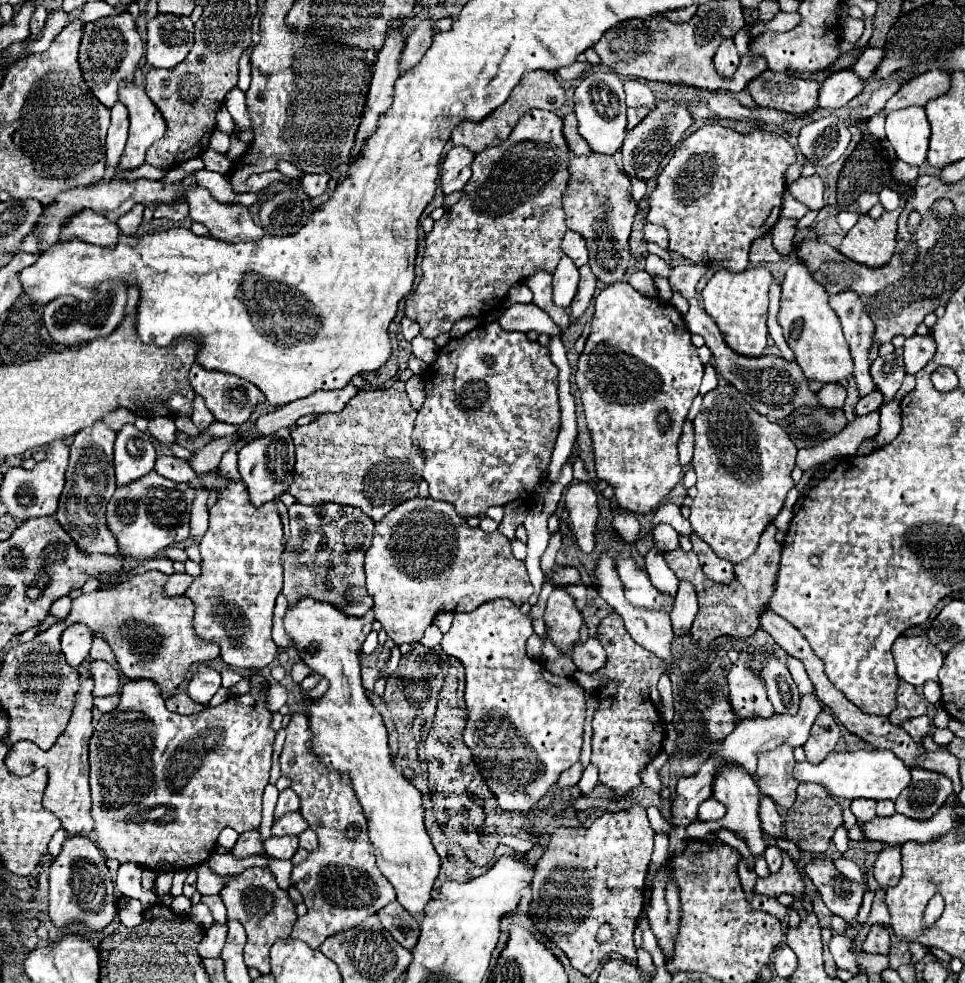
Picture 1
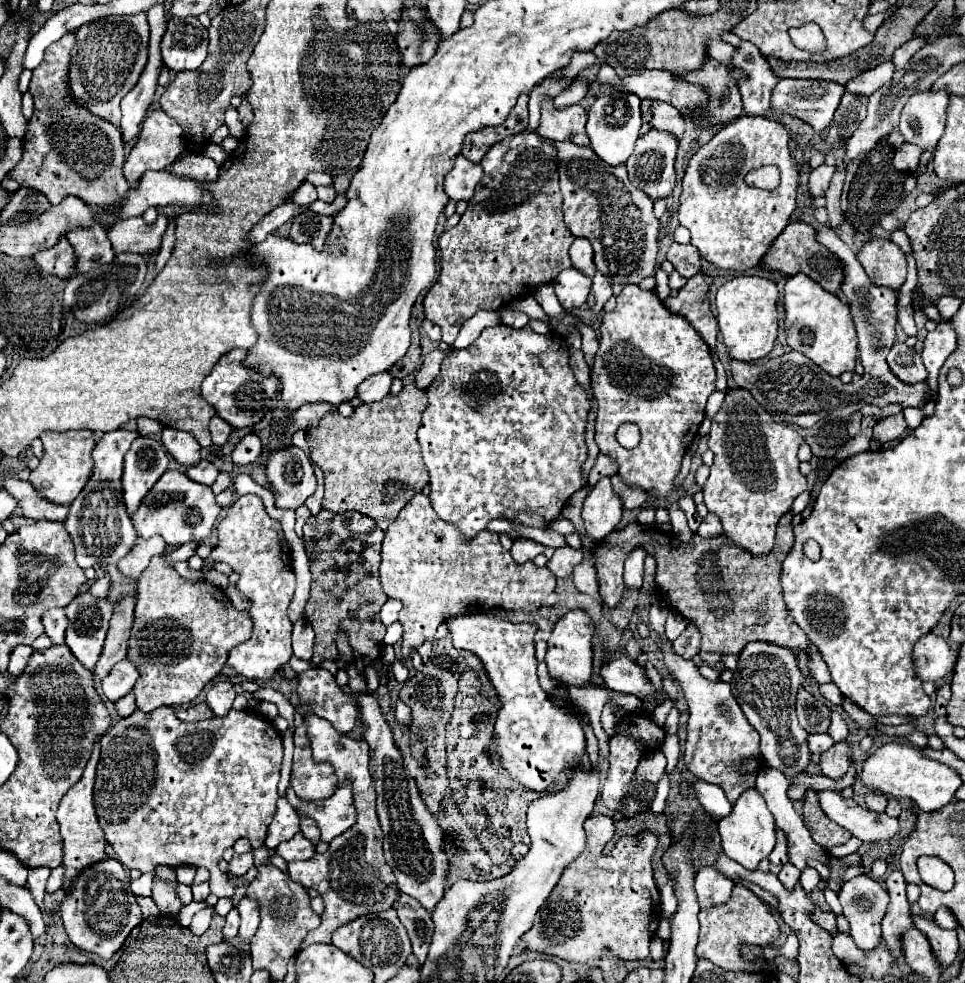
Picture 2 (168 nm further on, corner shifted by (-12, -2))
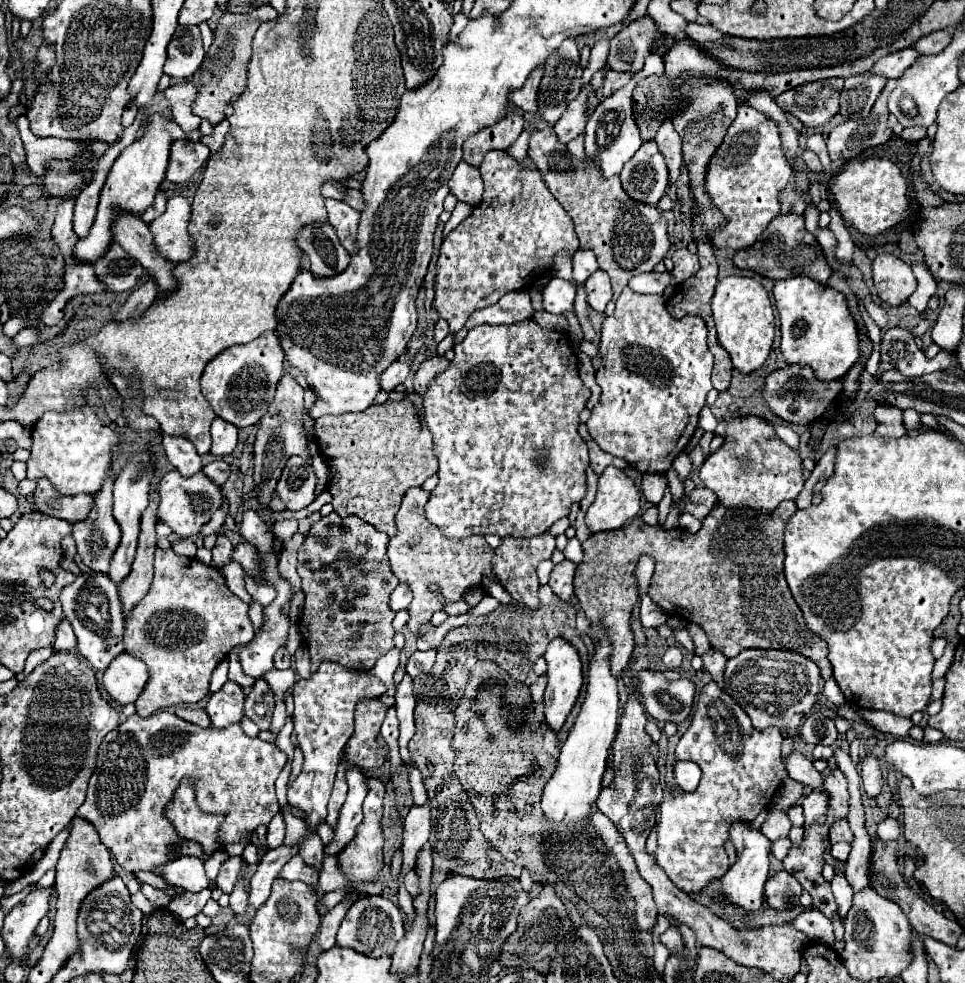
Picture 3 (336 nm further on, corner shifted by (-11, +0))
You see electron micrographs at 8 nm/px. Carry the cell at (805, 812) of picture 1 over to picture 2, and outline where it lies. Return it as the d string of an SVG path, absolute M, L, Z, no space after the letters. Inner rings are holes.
M813 789L805 791L805 801L803 801L803 821L811 831L813 841L825 849L833 849L835 845L847 843L851 839L851 833L845 827L839 827L835 821L827 819L827 815L823 815L817 793L819 791Z

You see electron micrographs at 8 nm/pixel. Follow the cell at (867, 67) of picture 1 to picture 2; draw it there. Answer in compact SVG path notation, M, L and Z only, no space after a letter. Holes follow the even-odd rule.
M911 39L911 41L907 41L905 45L901 45L895 53L893 53L893 59L891 59L891 63L895 63L895 69L903 69L905 65L907 65L907 61L911 59L911 55L915 55L915 51L919 51L921 47L923 47L925 43L921 41L921 39Z

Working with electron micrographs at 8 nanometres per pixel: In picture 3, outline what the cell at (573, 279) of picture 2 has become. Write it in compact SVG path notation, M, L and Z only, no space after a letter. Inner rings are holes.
M552 277L550 283L542 289L542 309L554 315L562 315L572 311L576 297L576 287L568 281Z

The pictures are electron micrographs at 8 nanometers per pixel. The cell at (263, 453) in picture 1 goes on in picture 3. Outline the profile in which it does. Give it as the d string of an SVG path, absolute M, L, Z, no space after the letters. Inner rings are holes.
M290 457L276 487L276 493L284 501L286 509L300 511L308 507L316 497L314 489L316 489L314 467L308 465L302 457Z

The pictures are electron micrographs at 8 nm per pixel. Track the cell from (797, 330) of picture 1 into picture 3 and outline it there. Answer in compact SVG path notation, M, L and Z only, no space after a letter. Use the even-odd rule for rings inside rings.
M792 277L774 285L774 299L782 331L782 357L786 365L808 365L822 381L842 379L860 357L858 329L852 319L846 297L808 277Z

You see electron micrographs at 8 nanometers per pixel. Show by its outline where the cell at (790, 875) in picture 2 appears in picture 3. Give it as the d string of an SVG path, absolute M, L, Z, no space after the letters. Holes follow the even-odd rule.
M780 871L774 877L770 877L764 891L766 905L776 911L790 911L800 907L800 895L802 885L786 871Z

